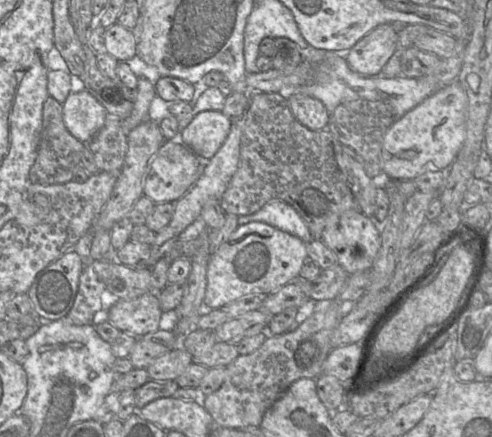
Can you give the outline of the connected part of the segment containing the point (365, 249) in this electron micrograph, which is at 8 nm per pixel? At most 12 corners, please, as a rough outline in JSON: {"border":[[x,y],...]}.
{"border":[[360,210],[333,218],[321,241],[350,275],[369,270],[380,232]]}

